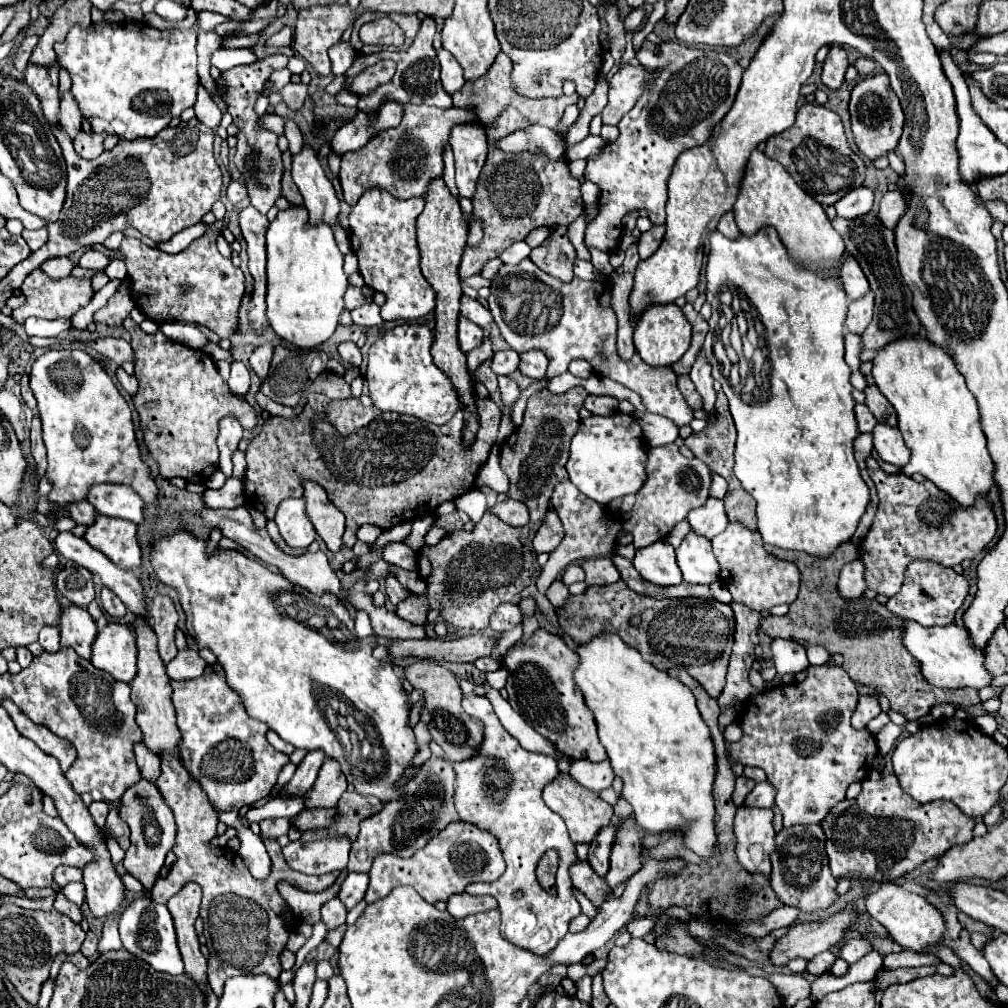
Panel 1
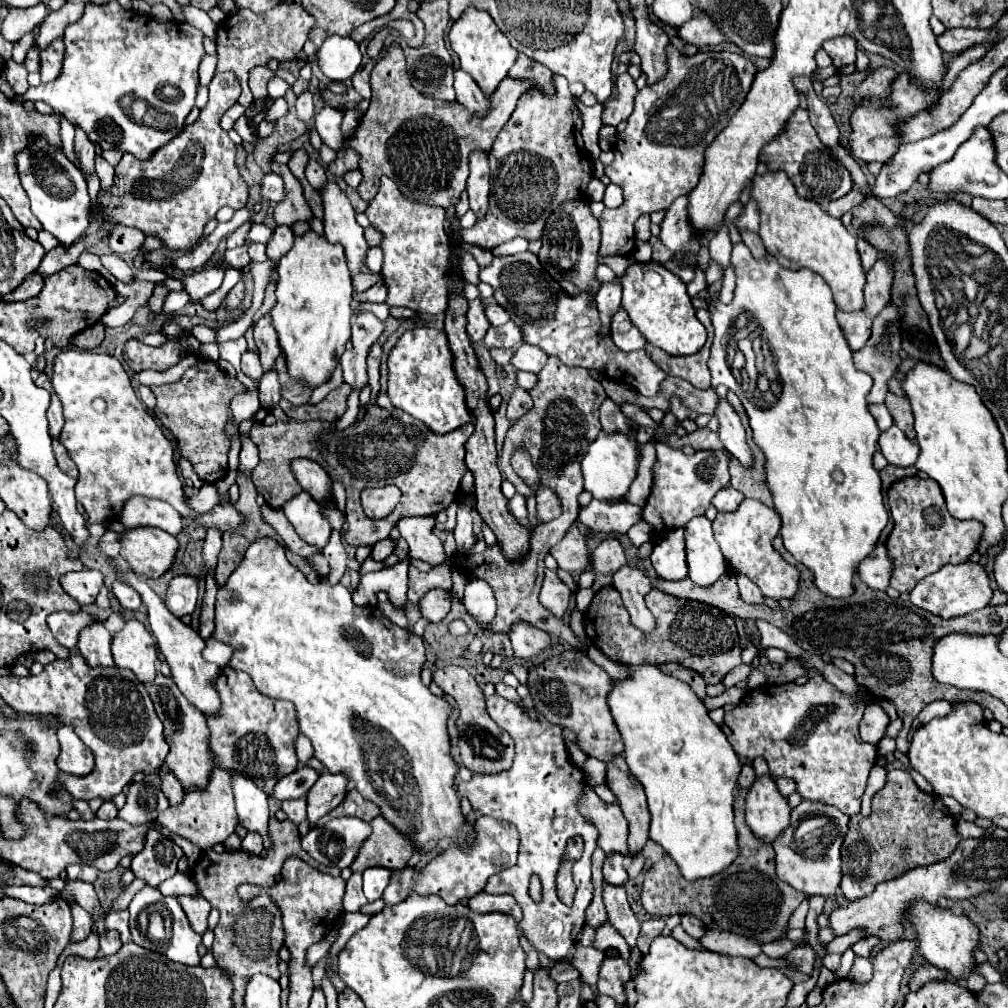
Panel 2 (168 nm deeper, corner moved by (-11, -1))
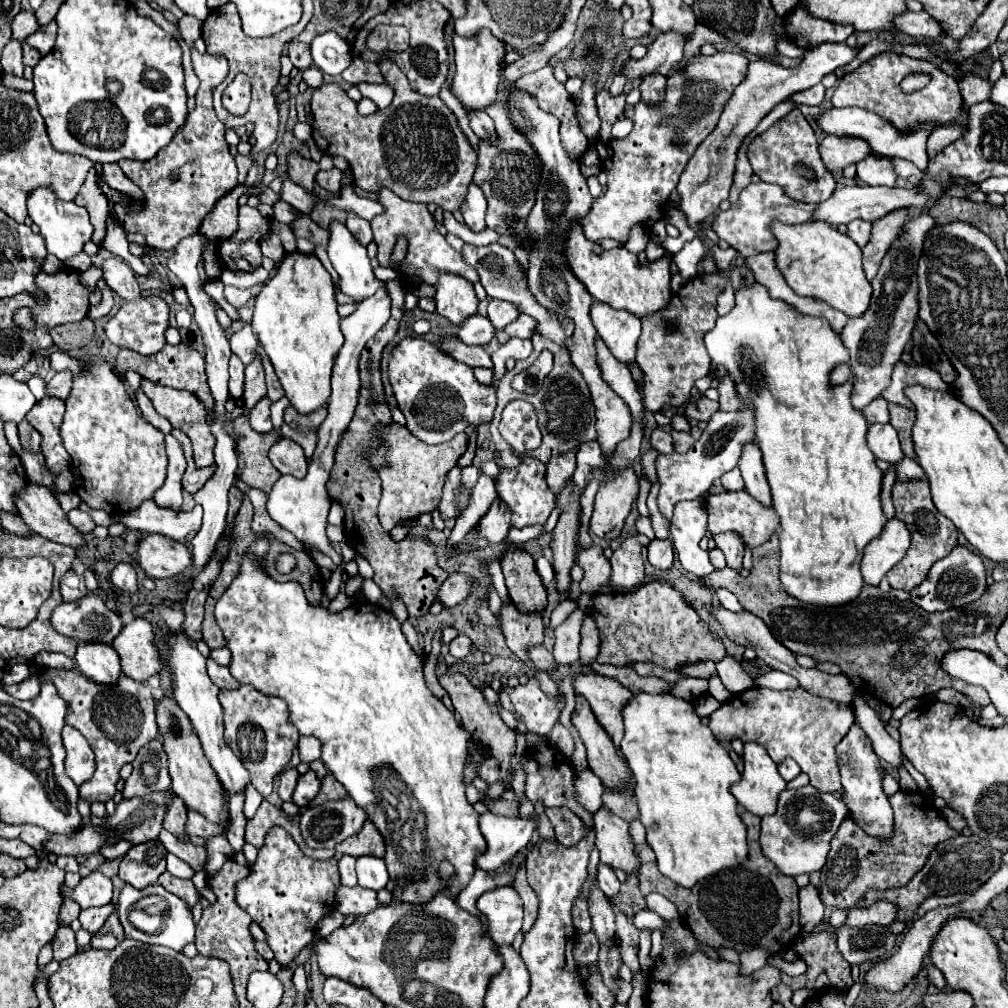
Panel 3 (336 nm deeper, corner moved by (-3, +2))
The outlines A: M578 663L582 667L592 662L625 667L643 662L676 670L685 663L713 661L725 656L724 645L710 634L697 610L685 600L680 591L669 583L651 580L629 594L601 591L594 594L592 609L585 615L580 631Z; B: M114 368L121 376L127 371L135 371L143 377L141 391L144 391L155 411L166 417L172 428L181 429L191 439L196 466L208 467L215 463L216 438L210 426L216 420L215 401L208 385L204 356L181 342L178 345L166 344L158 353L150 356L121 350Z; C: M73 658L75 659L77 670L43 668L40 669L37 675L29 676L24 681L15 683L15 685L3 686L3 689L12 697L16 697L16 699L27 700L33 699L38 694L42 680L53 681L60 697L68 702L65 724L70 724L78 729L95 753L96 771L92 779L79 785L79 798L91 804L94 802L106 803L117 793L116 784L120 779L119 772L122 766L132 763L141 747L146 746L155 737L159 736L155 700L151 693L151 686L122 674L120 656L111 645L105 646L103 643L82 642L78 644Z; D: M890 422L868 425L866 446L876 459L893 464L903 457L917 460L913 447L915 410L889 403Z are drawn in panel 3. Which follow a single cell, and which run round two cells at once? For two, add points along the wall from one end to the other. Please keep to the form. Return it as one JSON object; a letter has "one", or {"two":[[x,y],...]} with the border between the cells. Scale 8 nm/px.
{"A":{"two":[[589,613],[597,627],[600,640],[595,661]]},"B":{"two":[[143,379],[192,392],[203,404],[206,412],[206,422],[209,425]]},"C":{"two":[[76,670],[85,677],[102,685],[113,685],[117,682],[121,673]]},"D":{"two":[[890,422],[889,424],[897,432],[901,450],[905,455]]}}

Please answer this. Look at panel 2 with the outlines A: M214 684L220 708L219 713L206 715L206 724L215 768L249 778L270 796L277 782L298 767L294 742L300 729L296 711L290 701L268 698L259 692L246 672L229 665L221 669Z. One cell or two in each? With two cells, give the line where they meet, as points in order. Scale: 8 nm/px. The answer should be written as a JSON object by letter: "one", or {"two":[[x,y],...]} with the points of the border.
{"A":"one"}

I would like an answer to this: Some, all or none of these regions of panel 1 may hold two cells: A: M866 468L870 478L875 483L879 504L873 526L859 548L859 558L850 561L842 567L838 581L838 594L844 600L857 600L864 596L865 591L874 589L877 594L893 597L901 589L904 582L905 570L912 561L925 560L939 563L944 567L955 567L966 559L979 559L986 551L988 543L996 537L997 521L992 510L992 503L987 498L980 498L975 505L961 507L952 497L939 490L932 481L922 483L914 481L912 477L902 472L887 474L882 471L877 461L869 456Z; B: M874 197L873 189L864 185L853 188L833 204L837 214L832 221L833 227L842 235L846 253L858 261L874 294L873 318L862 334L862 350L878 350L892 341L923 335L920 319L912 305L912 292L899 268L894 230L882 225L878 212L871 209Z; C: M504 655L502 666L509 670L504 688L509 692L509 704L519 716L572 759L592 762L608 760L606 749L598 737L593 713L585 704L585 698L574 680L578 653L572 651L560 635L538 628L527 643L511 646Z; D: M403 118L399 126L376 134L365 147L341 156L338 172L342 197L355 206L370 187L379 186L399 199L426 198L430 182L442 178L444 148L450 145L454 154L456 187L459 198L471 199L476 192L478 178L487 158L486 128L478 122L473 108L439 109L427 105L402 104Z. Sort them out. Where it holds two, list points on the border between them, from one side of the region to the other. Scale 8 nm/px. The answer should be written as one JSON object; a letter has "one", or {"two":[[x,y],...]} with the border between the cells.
{"A":{"two":[[859,557],[864,566],[864,579],[867,587]]},"B":{"two":[[871,209],[869,212],[854,218],[837,216]]},"C":"one","D":{"two":[[477,122],[457,124],[450,131],[448,144]]}}

